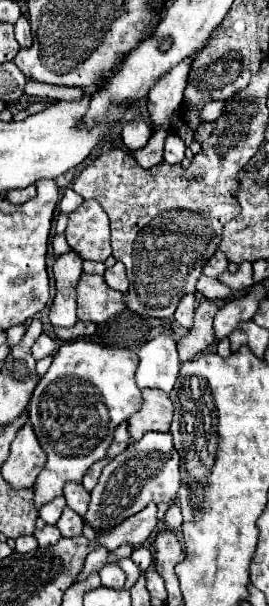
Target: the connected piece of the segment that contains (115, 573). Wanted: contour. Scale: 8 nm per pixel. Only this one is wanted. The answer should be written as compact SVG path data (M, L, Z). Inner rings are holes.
M107 564L101 572L101 584L107 588L117 588L121 590L125 586L125 572L117 564Z

